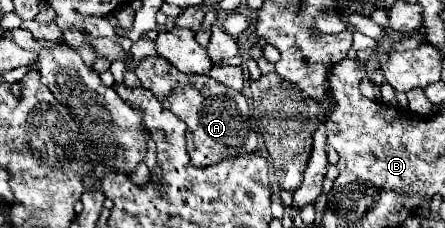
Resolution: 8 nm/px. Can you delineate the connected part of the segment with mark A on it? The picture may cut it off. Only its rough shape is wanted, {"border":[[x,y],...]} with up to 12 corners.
{"border":[[160,56],[136,76],[186,122],[194,166],[250,154],[242,92],[178,72]]}

